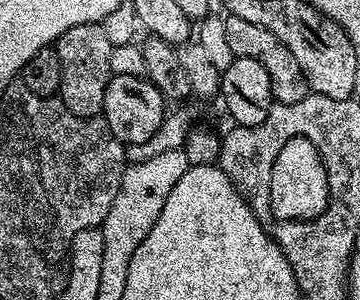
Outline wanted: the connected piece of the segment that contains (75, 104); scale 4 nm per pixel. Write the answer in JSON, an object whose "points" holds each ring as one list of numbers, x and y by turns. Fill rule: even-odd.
{"points":[[83,23,79,27,71,27,71,31,67,31,56,41,55,48,61,64,61,91,59,94,61,104,66,105,76,117,98,116,103,107,103,99,107,95,109,78,113,76,111,71,113,45,107,39,103,25,101,23]]}

